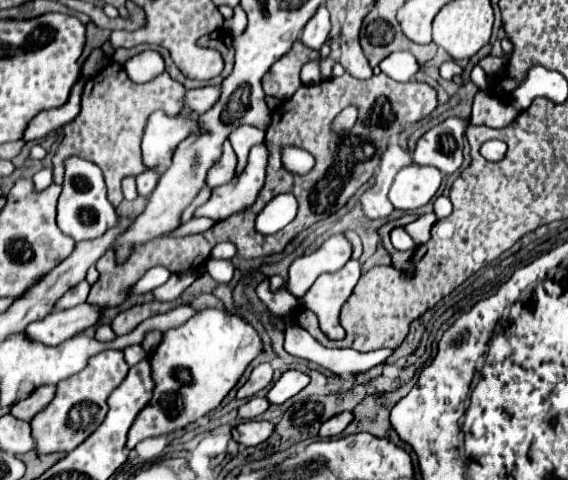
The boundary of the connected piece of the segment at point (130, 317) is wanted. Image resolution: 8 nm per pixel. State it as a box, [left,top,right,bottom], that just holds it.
[111,300,181,336]

